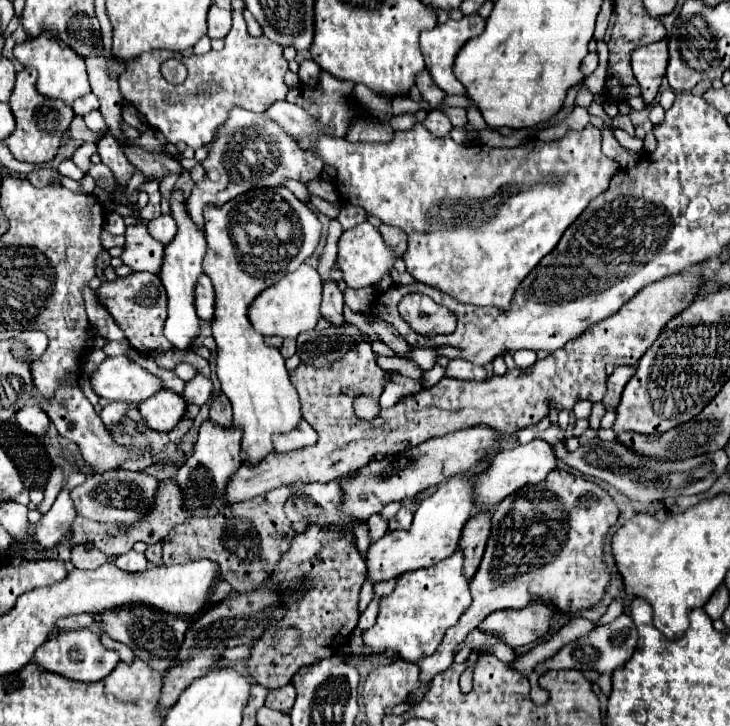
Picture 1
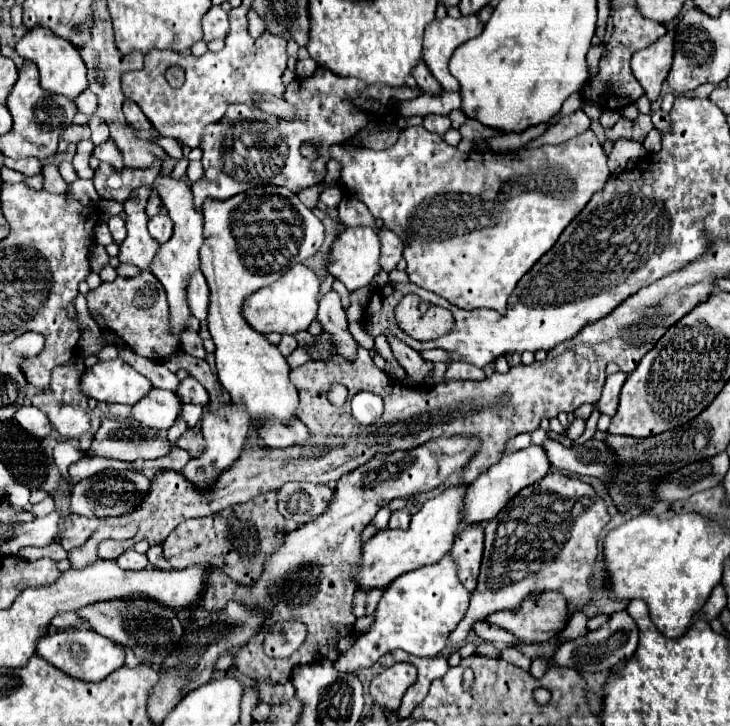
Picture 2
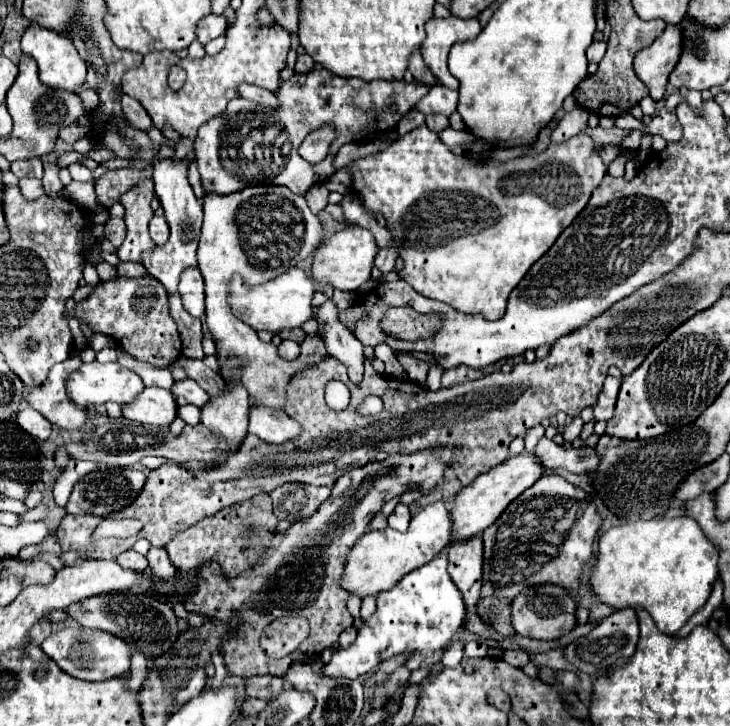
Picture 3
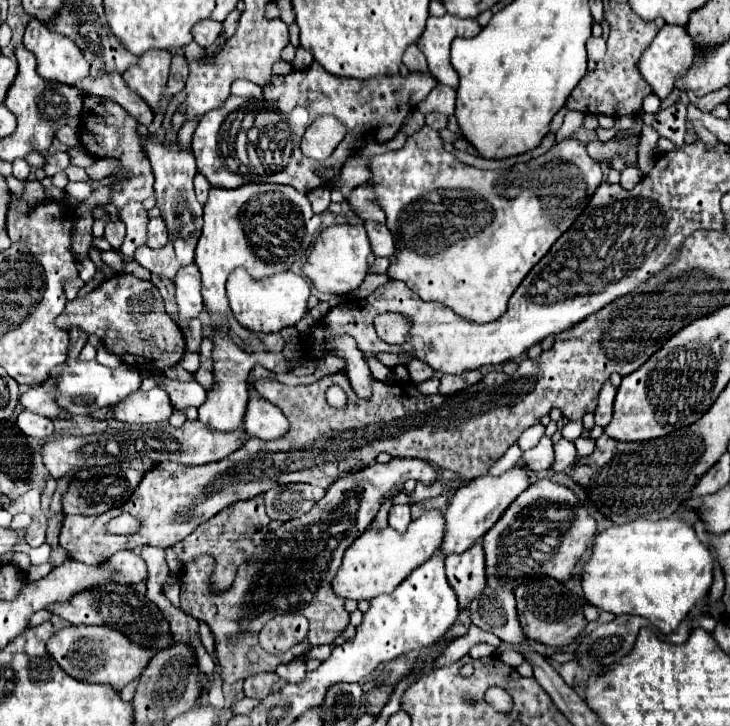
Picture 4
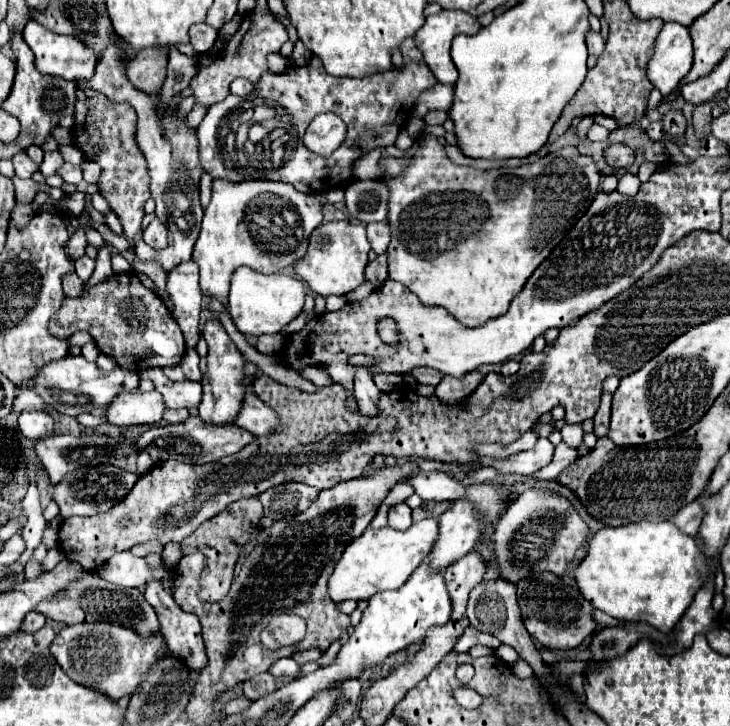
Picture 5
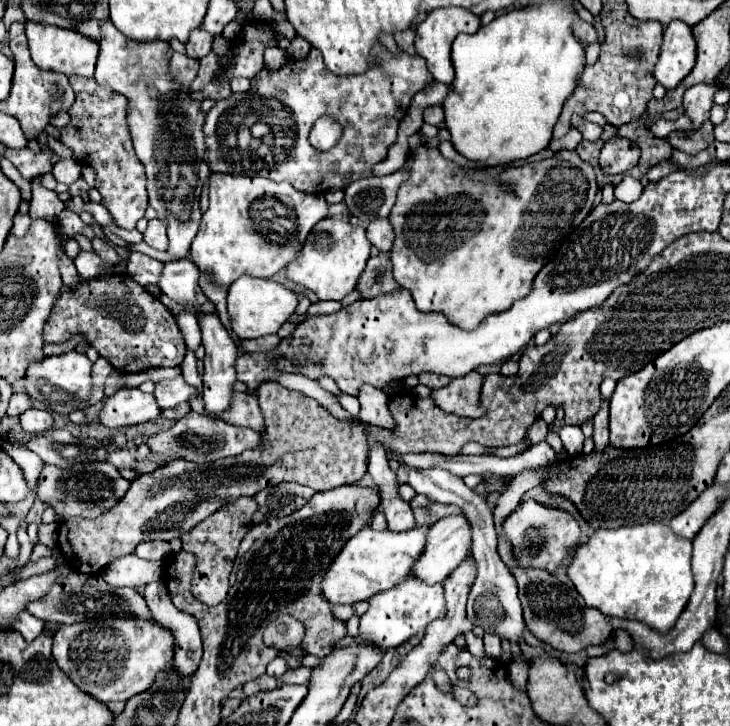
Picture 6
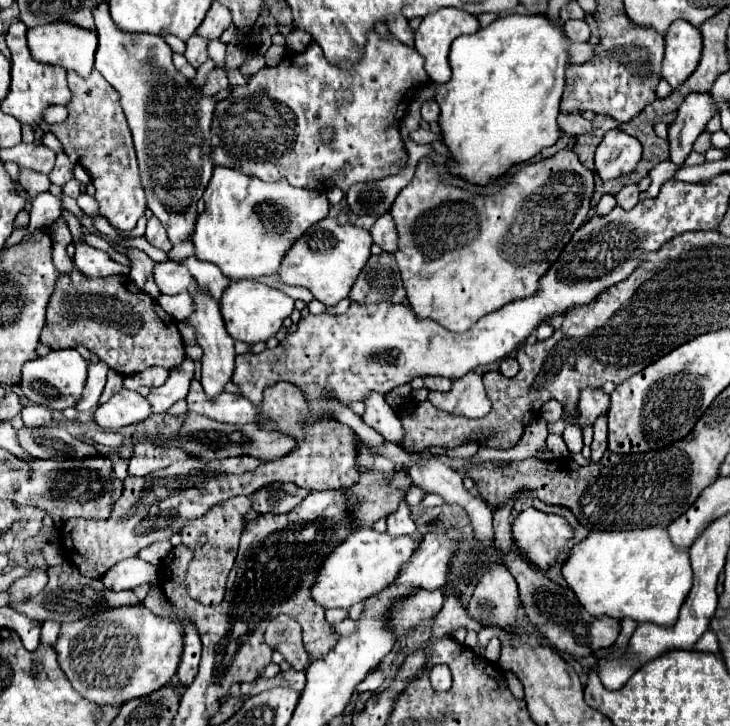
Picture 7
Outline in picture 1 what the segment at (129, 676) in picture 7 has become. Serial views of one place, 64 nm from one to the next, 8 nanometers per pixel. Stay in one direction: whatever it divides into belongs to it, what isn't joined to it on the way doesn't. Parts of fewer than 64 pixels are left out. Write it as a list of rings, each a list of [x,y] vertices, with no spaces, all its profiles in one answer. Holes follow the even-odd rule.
[[[90,628],[82,630],[70,630],[70,632],[58,632],[56,636],[48,638],[34,654],[34,662],[50,672],[56,672],[60,676],[66,676],[70,680],[80,680],[80,682],[98,682],[106,678],[116,664],[120,662],[118,652],[108,650],[100,642],[100,634]]]

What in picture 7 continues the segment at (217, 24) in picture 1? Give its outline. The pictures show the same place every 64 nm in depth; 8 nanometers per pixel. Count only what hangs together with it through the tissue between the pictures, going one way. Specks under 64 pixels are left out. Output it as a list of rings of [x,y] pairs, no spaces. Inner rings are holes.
[[[190,36],[188,38],[188,46],[186,46],[186,52],[184,52],[184,56],[186,56],[186,60],[194,66],[194,68],[200,68],[206,60],[208,60],[208,56],[206,56],[206,44],[208,44],[208,40],[206,38],[202,38],[202,36]]]

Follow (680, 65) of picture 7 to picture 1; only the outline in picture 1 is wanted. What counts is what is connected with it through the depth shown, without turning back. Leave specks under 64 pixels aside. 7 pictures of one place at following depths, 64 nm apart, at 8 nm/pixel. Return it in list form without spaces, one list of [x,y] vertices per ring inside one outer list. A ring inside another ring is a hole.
[[[660,40],[648,46],[640,46],[632,54],[632,70],[642,88],[642,98],[646,104],[652,104],[660,82],[668,66],[668,40]]]

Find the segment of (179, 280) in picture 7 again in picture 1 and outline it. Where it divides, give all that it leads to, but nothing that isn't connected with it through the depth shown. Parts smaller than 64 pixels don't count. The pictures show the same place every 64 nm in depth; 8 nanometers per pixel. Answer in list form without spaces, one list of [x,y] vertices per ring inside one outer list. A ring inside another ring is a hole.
[[[202,274],[200,280],[196,282],[194,304],[196,304],[196,314],[200,316],[200,320],[212,320],[212,316],[214,316],[214,288],[206,274]]]

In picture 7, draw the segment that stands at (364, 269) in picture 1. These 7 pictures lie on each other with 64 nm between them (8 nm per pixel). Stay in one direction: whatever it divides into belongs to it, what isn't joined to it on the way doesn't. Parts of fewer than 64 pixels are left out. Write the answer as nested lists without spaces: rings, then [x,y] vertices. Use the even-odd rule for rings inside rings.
[[[330,216],[316,224],[316,232],[324,232],[324,236],[328,236],[328,240],[336,240],[336,248],[328,248],[328,252],[312,252],[312,248],[308,248],[308,240],[304,240],[304,238],[296,240],[296,244],[292,244],[292,248],[286,252],[286,256],[278,268],[278,276],[280,276],[280,282],[284,282],[288,286],[308,288],[318,302],[322,302],[326,306],[336,306],[340,300],[348,298],[352,284],[356,282],[360,270],[368,262],[372,238],[370,238],[368,230],[356,228],[352,224],[340,226],[336,222],[336,218],[330,218]]]

